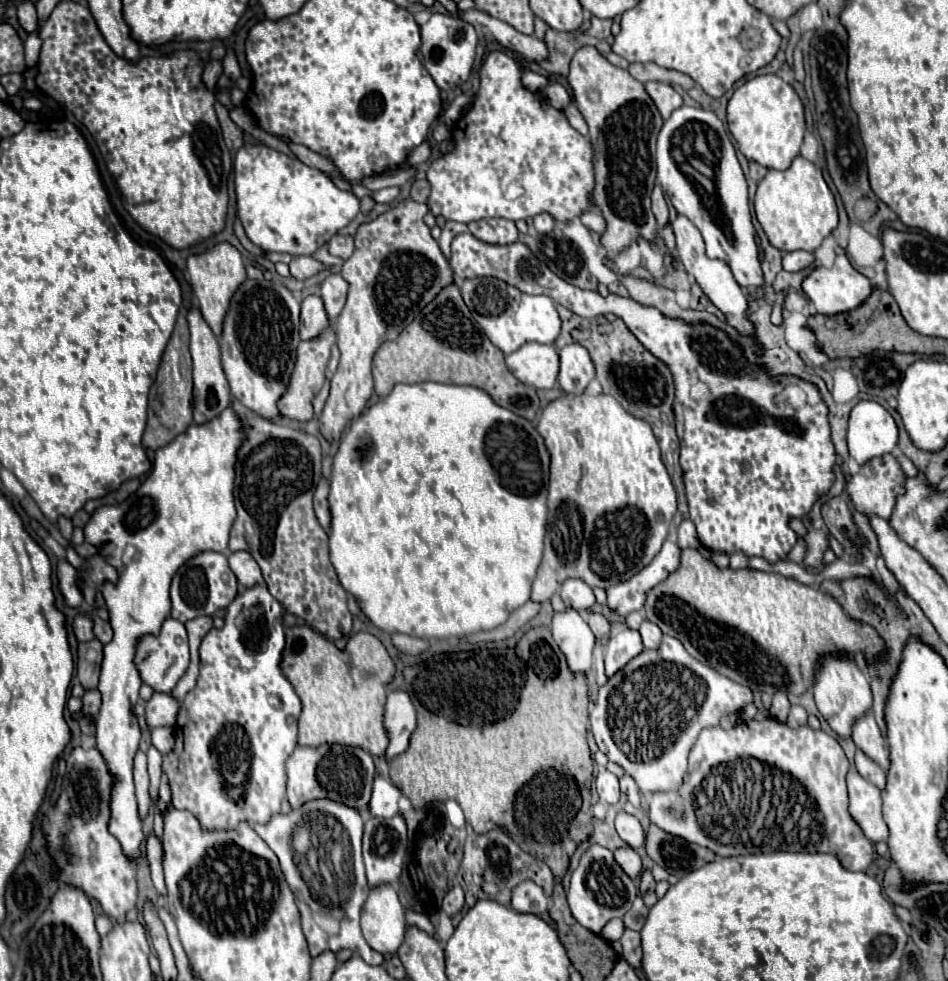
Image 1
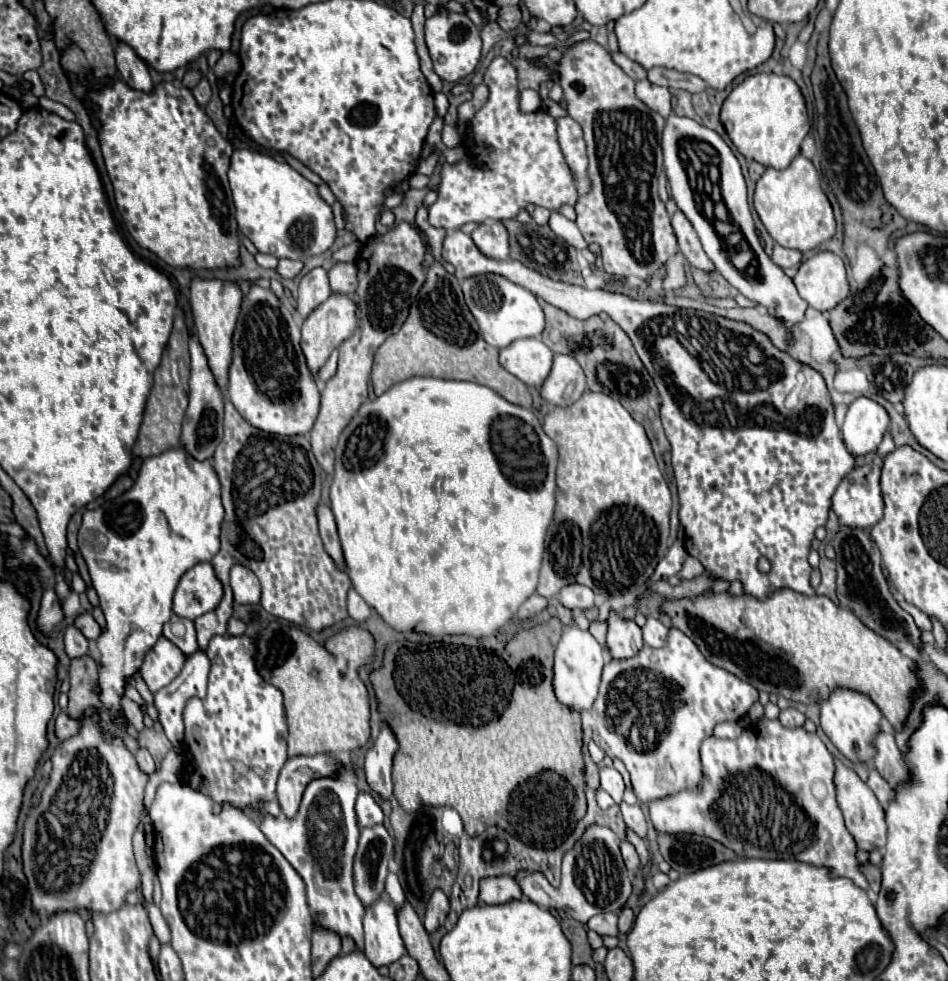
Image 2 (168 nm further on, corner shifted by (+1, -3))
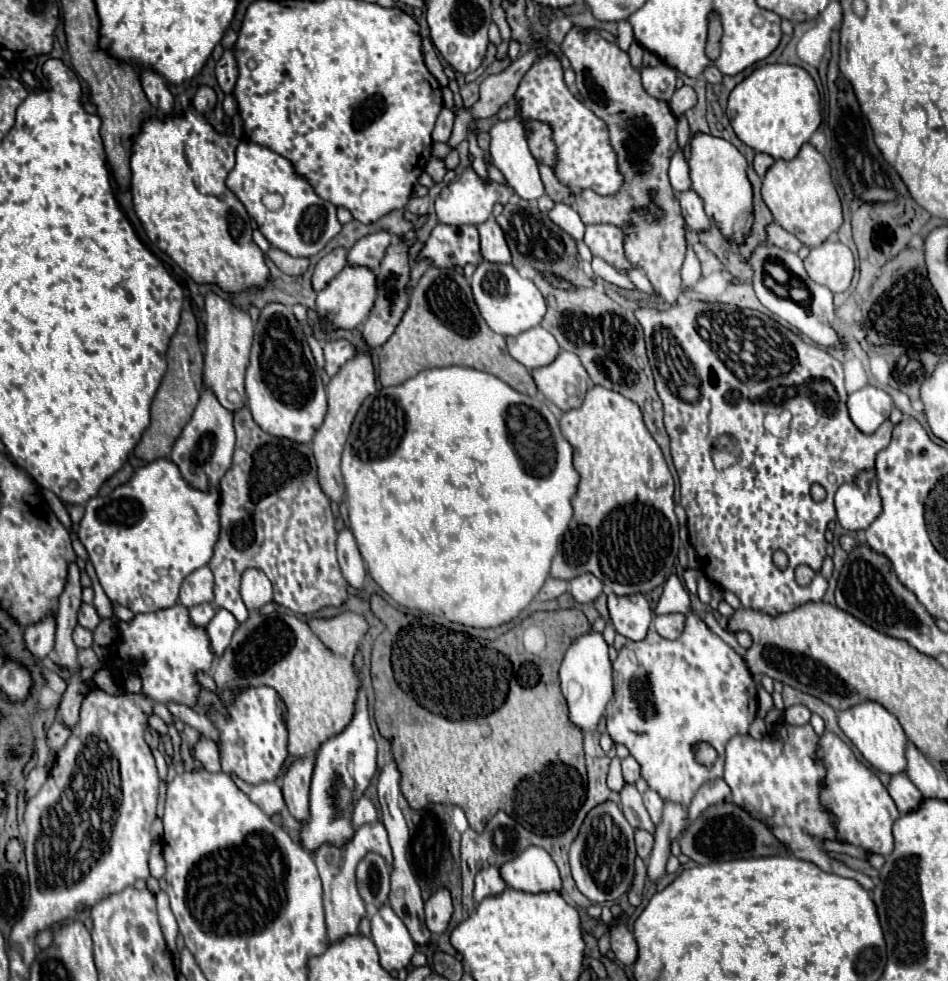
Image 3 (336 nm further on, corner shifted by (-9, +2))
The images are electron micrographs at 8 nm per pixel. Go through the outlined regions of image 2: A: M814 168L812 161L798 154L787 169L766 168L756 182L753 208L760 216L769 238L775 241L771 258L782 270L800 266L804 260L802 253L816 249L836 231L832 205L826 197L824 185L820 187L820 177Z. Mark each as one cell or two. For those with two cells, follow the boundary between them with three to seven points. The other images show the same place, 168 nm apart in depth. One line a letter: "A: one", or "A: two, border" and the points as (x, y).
A: two, border (775, 244), (777, 243), (787, 248), (796, 248), (801, 253)

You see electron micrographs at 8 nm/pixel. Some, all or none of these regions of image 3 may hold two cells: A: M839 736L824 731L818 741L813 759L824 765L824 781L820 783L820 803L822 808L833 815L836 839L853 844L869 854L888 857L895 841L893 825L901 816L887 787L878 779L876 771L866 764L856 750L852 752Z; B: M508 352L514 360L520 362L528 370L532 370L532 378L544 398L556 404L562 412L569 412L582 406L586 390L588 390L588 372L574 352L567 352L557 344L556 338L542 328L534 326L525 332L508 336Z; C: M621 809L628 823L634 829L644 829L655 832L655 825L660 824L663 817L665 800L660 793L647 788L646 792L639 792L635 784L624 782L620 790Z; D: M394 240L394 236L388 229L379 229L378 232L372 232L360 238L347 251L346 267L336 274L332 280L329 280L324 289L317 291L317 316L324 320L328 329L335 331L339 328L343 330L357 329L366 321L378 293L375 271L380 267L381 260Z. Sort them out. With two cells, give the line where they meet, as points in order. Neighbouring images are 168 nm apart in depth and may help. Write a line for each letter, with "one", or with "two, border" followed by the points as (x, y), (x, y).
A: one
B: two, border (560, 348), (559, 352), (549, 363), (535, 367), (532, 370)
C: two, border (643, 793), (643, 806), (654, 825)
D: two, border (347, 265), (366, 265), (374, 271)

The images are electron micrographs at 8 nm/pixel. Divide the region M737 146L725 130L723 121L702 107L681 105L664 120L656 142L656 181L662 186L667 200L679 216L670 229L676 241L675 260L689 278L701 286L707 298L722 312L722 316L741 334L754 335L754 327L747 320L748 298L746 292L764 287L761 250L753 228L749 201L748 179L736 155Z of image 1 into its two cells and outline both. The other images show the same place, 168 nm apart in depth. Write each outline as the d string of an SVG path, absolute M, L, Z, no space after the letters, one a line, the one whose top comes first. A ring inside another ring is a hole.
M681 105L664 120L656 142L656 181L678 214L689 218L699 229L706 245L706 256L728 264L733 278L745 292L764 287L761 250L753 228L748 179L736 155L737 146L725 130L723 121L702 107Z
M679 214L670 226L673 237L676 241L674 253L677 252L675 260L680 263L679 268L688 273L689 278L701 286L707 298L713 302L714 306L722 312L722 316L733 328L736 328L741 334L754 335L754 327L747 320L748 298L744 289L737 284L733 273L728 264L721 260L710 259L706 256L706 245L699 233L699 229L694 226L693 222Z

